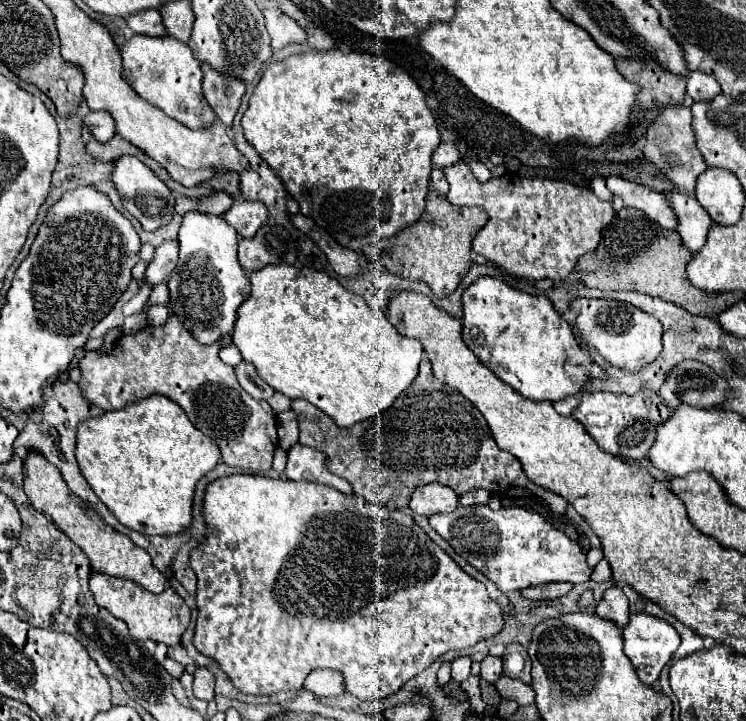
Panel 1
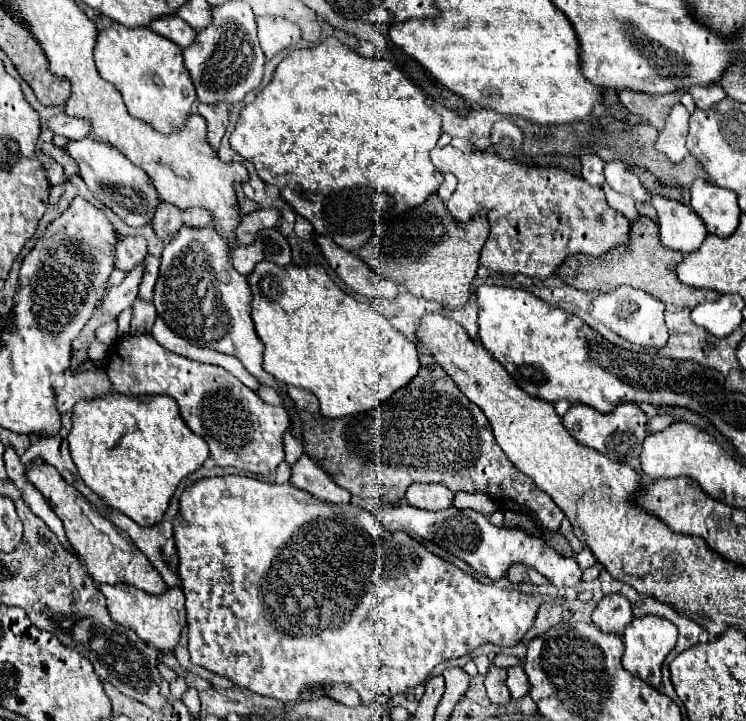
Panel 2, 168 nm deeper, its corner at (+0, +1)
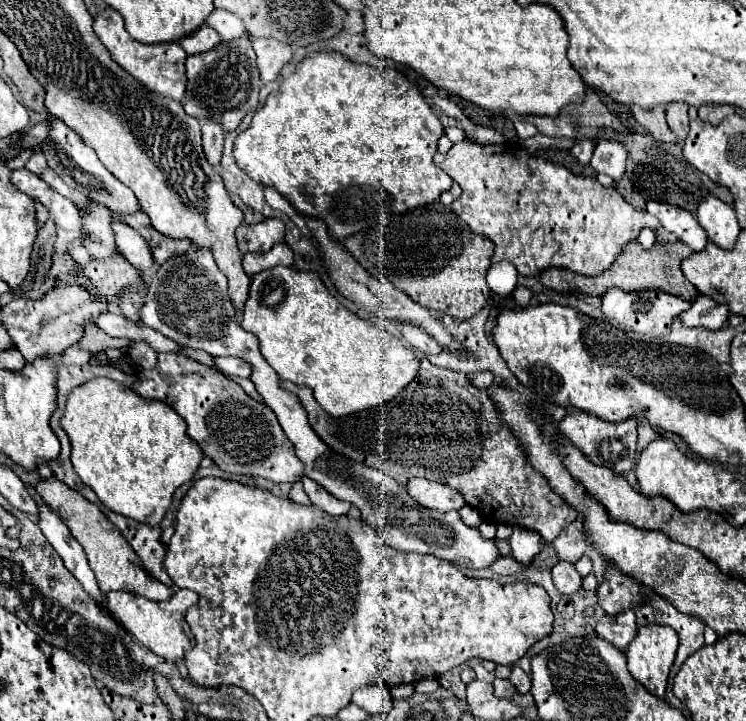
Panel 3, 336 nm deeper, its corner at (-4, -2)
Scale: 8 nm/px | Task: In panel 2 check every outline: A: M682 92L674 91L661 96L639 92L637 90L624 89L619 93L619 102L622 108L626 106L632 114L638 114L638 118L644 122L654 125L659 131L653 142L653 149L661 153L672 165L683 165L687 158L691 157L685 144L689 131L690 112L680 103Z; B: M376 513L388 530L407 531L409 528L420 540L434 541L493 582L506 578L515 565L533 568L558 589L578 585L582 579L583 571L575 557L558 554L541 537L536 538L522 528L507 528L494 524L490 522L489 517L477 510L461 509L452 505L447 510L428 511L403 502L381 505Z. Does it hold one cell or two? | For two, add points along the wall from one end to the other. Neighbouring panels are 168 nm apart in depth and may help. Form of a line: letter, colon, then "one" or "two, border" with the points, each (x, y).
A: two, border (679, 103), (676, 103), (669, 110), (660, 130)
B: one

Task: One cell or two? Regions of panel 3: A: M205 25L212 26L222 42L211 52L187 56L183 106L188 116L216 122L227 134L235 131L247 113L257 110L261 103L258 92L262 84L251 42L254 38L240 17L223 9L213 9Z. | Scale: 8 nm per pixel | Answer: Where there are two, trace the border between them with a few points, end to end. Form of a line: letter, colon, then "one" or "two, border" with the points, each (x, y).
A: two, border (222, 40), (228, 41), (239, 38), (250, 40)

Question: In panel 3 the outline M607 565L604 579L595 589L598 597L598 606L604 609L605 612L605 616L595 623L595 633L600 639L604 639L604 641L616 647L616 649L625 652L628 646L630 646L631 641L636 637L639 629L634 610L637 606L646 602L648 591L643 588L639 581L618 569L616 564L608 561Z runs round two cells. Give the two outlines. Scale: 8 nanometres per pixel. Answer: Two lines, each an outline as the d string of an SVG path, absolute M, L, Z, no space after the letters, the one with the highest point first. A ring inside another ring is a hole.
M608 561L607 565L604 579L595 589L598 606L604 609L605 615L615 616L626 610L635 610L646 602L648 591L639 581L622 572L616 564Z
M626 610L615 616L605 615L595 623L595 633L600 639L611 643L616 649L625 652L636 637L639 625L634 610Z

